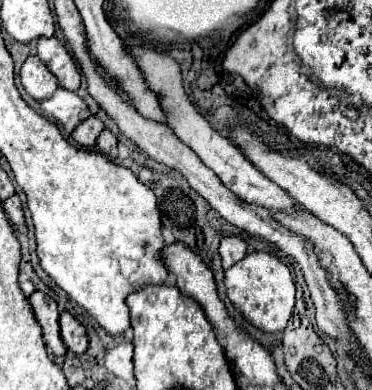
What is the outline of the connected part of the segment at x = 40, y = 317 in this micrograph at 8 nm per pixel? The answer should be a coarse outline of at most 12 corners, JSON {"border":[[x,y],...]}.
{"border":[[38,290],[28,300],[48,352],[66,356],[56,302]]}

